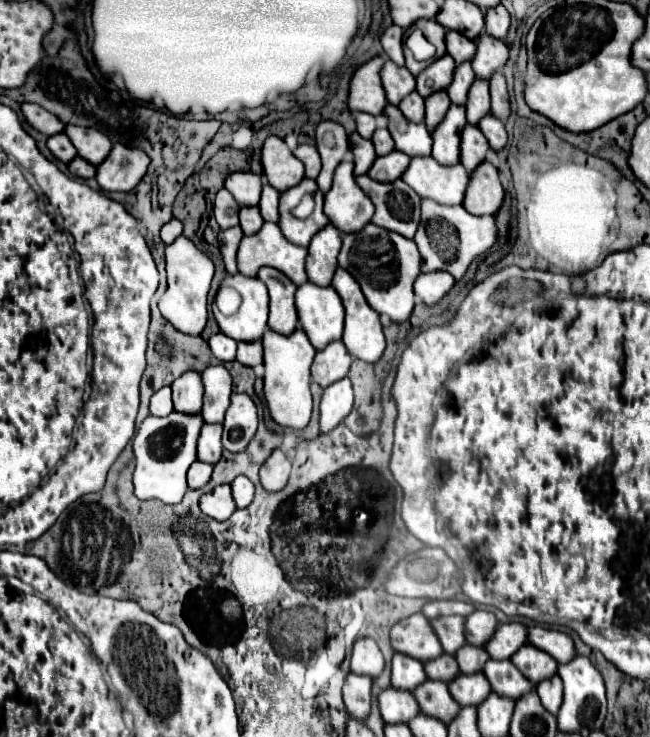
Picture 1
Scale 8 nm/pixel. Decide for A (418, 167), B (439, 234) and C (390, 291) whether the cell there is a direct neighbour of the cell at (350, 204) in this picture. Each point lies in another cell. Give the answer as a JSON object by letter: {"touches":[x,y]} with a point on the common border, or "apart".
{"A":"apart","B":"apart","C":{"touches":[357,231]}}

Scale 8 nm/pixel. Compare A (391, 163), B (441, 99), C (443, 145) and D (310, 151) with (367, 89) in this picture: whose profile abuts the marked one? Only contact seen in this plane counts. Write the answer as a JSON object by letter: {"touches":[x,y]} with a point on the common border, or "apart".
{"A":"apart","B":"apart","C":"apart","D":"apart"}

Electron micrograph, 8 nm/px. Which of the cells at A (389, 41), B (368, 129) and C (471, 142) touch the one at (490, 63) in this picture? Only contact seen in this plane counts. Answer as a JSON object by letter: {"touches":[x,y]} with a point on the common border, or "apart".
{"A":"apart","B":"apart","C":"apart"}

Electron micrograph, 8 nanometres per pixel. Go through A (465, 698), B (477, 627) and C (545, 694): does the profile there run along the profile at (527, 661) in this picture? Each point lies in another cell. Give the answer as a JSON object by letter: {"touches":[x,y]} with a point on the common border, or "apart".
{"A":"apart","B":"apart","C":{"touches":[546,679]}}

